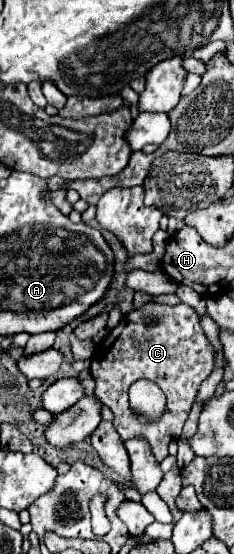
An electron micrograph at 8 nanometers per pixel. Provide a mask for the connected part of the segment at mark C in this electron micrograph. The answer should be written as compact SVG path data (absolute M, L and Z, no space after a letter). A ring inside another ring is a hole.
M149 301L143 307L127 313L121 319L121 323L95 347L89 371L97 383L95 397L103 405L107 405L115 415L113 425L121 441L133 437L147 439L155 459L161 463L167 457L169 443L179 439L183 423L193 407L197 389L213 371L213 361L215 361L215 351L209 345L199 325L195 309L191 309L189 305L171 307ZM147 319L157 319L157 321L147 325ZM143 377L155 381L161 387L161 391L167 393L167 411L155 423L147 423L135 417L127 405L127 389L137 379Z

